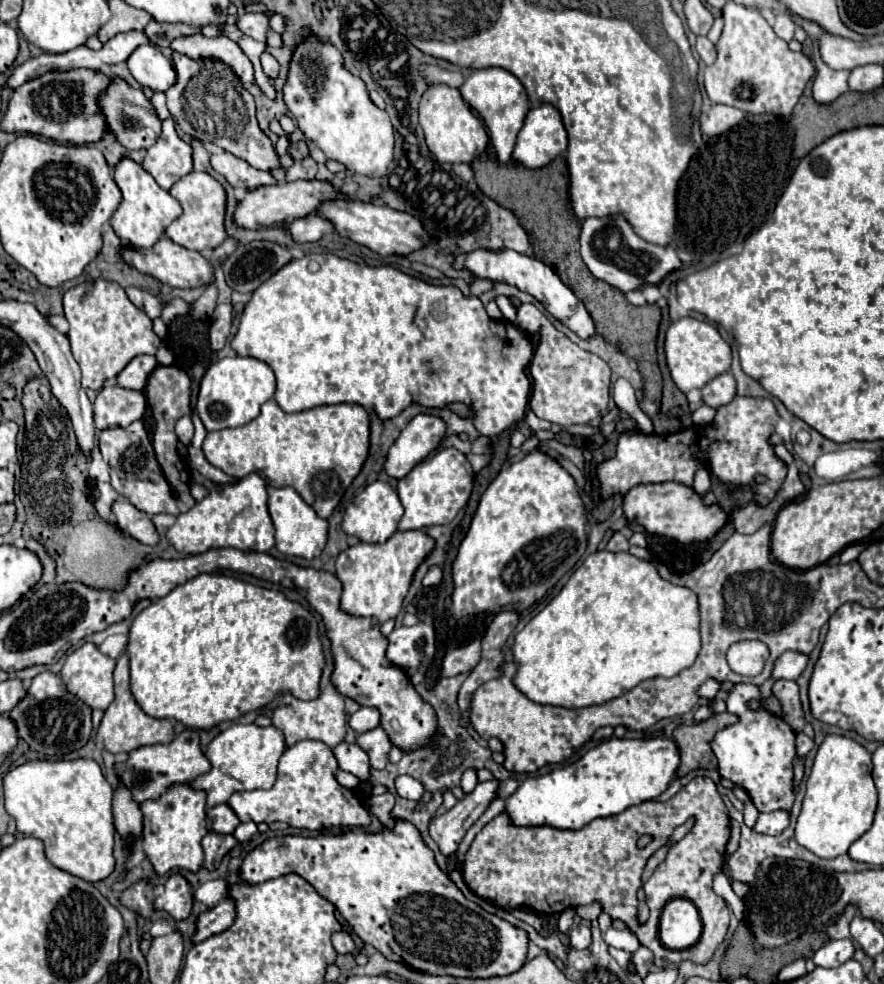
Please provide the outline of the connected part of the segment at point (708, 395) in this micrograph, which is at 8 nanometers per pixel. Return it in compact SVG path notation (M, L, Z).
M724 372L724 374L716 376L702 388L704 404L708 404L712 408L720 408L720 406L728 404L734 396L736 396L736 380L734 380L732 372Z

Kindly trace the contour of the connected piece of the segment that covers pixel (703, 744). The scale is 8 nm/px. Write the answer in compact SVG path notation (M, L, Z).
M722 712L722 714L710 716L708 720L700 722L700 724L692 724L692 726L680 724L680 726L676 726L674 740L680 748L680 768L678 768L676 776L680 778L690 770L700 768L702 760L706 756L710 756L710 762L704 764L704 768L712 768L716 764L716 758L714 758L712 748L708 744L714 740L716 732L724 730L726 726L736 724L736 720L738 720L738 716L734 716L730 712Z

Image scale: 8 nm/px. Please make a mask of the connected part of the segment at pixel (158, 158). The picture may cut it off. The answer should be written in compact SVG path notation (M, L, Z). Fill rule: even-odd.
M171 118L162 122L160 138L148 148L142 166L164 190L170 190L176 180L192 172L192 146L176 134Z

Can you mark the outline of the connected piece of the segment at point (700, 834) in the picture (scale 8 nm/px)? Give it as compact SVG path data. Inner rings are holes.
M698 776L666 802L642 802L626 808L618 816L596 818L580 830L514 826L510 816L500 812L476 834L470 850L466 852L464 880L476 896L490 900L504 910L528 906L540 914L560 914L566 908L598 902L610 918L626 922L640 944L654 952L654 964L658 968L668 968L670 964L680 964L684 960L706 964L712 960L730 924L728 904L712 890L714 874L722 872L724 868L728 838L730 816L722 796L710 778ZM690 816L696 816L694 828L668 848L666 860L656 868L646 884L650 918L646 924L640 924L636 892L642 884L646 860L660 846L666 846L674 828L684 824ZM646 834L652 836L652 842L646 848L638 848L638 838ZM670 898L686 898L694 902L704 922L704 934L700 936L698 944L680 952L664 948L656 938L656 920Z

